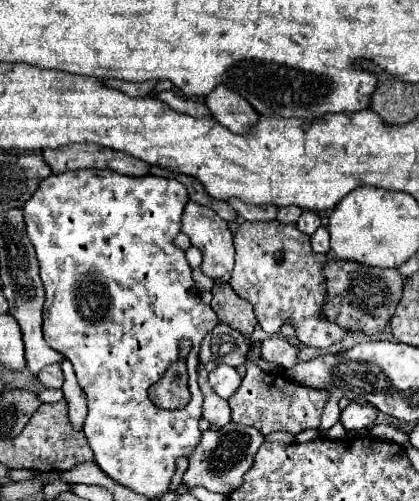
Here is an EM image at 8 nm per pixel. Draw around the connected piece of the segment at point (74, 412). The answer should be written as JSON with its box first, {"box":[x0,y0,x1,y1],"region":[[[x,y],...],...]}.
{"box":[62,359,88,429],"region":[[[68,359],[62,361],[62,371],[64,371],[64,399],[68,403],[68,417],[70,417],[70,423],[74,429],[82,429],[84,425],[84,419],[86,419],[86,413],[88,413],[88,407],[86,407],[86,395],[84,391],[80,389],[78,381],[76,381],[76,375],[74,375],[74,369],[72,369],[72,363],[68,363]]]}

